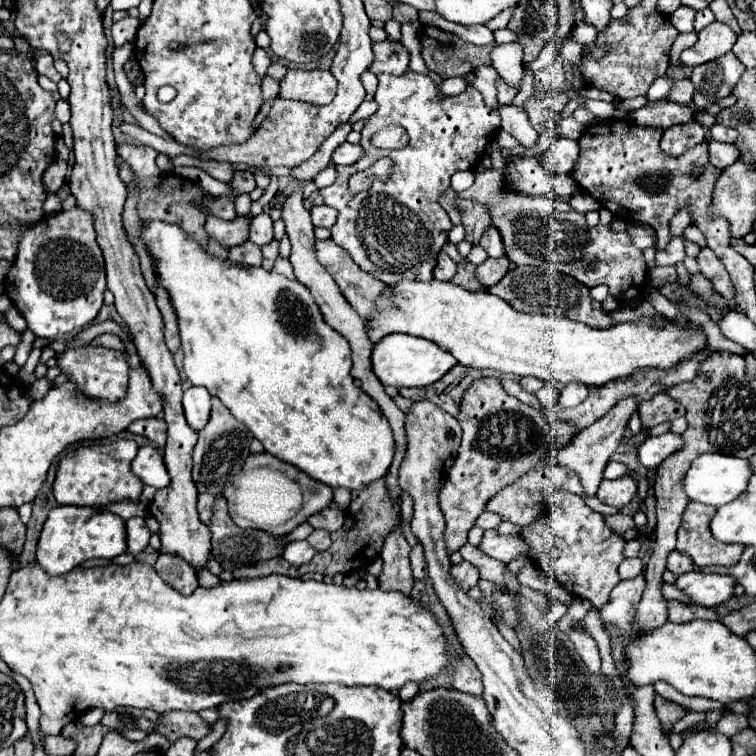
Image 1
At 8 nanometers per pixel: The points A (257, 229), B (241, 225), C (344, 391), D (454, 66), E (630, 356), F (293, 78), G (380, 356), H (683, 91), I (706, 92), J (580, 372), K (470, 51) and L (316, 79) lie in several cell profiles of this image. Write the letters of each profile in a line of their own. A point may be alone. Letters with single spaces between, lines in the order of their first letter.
A
B
C
D K
E J
F L
G
H
I

